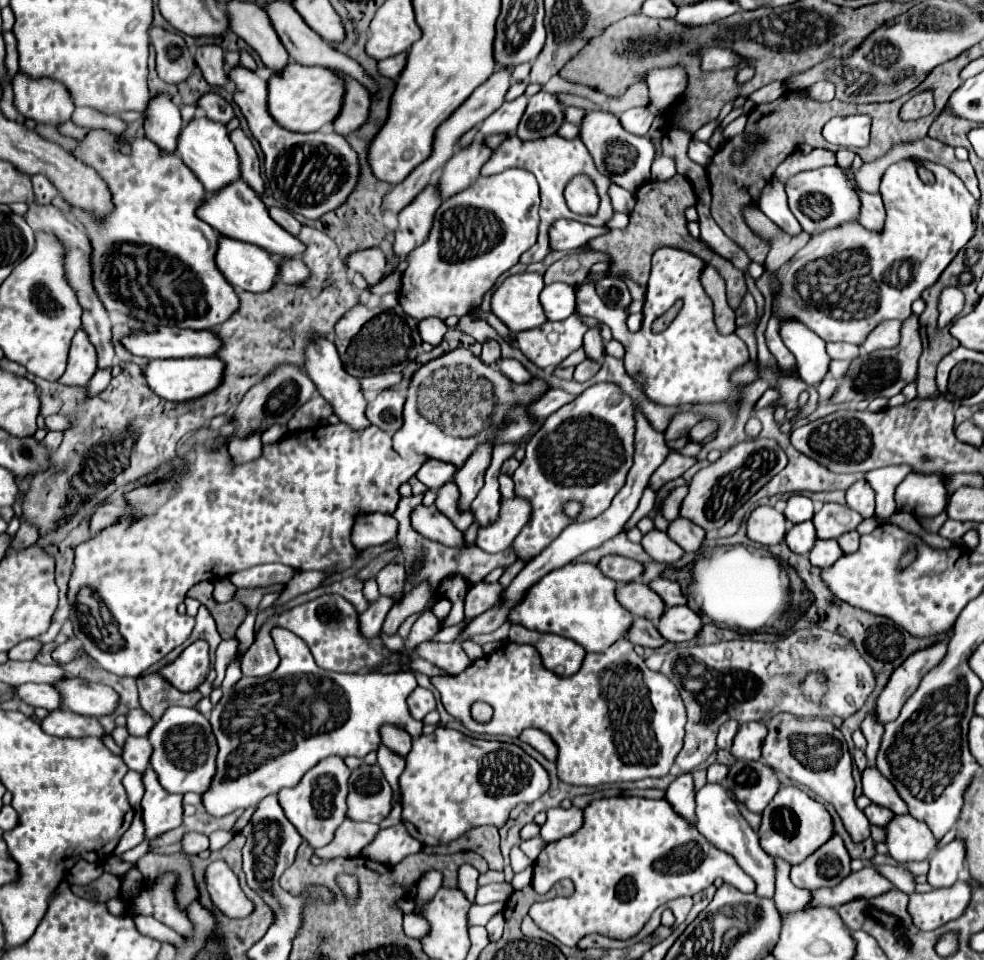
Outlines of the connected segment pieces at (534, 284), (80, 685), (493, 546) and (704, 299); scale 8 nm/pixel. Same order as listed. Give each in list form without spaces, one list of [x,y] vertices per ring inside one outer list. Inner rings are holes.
[[[523,272],[509,276],[491,298],[493,314],[513,332],[539,328],[547,322],[539,294],[543,290],[543,276]]]
[[[79,678],[61,680],[63,704],[83,716],[109,716],[119,706],[119,694],[105,684],[91,684]]]
[[[523,498],[501,500],[499,518],[493,524],[489,524],[487,528],[479,526],[476,545],[488,553],[507,550],[531,516],[527,504],[529,502]]]
[[[661,248],[653,254],[651,276],[647,282],[645,306],[643,306],[643,320],[641,330],[620,337],[620,332],[629,332],[623,326],[621,308],[607,308],[603,300],[597,296],[593,284],[583,284],[575,290],[577,296],[577,312],[583,316],[593,316],[605,322],[611,328],[612,336],[625,346],[625,368],[627,374],[643,386],[647,398],[661,406],[685,406],[685,404],[713,404],[713,402],[727,402],[729,408],[735,412],[739,408],[741,390],[743,386],[731,382],[731,374],[749,362],[749,352],[745,342],[735,336],[723,336],[715,324],[713,302],[705,294],[701,286],[701,270],[703,262],[695,260],[697,256],[675,250],[675,248]],[[677,300],[683,300],[683,308],[677,318],[669,324],[665,332],[653,334],[651,324],[663,316]]]

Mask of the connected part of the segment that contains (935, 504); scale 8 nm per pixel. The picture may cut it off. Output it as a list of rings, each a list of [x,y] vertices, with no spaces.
[[[907,474],[895,490],[897,508],[913,508],[915,516],[941,514],[947,506],[947,492],[939,476]]]

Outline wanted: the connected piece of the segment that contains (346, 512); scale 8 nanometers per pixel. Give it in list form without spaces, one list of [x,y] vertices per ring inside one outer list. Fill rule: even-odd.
[[[339,422],[339,424],[329,424],[329,426],[317,426],[317,428],[309,428],[309,430],[301,430],[295,434],[289,434],[287,438],[283,438],[277,444],[265,444],[263,448],[263,456],[259,460],[253,460],[249,464],[243,466],[231,466],[231,458],[229,452],[225,448],[217,448],[217,450],[209,450],[207,446],[199,446],[197,448],[197,460],[189,466],[179,470],[179,474],[175,474],[173,478],[165,478],[161,480],[157,486],[141,486],[129,494],[125,494],[129,506],[135,510],[133,518],[123,518],[119,524],[105,528],[101,534],[97,534],[95,538],[79,544],[75,548],[75,568],[73,568],[73,576],[69,580],[69,604],[71,604],[71,624],[73,624],[73,632],[75,636],[81,640],[83,650],[107,672],[117,674],[117,676],[141,676],[147,668],[151,668],[153,664],[157,664],[161,658],[165,658],[173,648],[177,648],[179,644],[183,644],[193,626],[195,620],[189,616],[181,616],[177,612],[177,606],[185,600],[185,594],[191,586],[203,582],[203,580],[219,580],[219,578],[227,578],[233,572],[241,572],[259,564],[285,564],[291,566],[297,572],[305,572],[305,570],[331,570],[333,566],[337,566],[337,570],[345,570],[347,566],[351,566],[353,558],[359,554],[353,544],[351,544],[351,526],[353,520],[359,512],[387,512],[391,514],[397,508],[399,502],[399,484],[407,482],[411,476],[415,476],[419,472],[419,468],[429,460],[429,456],[397,456],[397,452],[393,450],[391,442],[387,438],[391,438],[391,432],[383,432],[381,428],[365,428],[361,432],[351,430],[347,424]],[[81,594],[87,594],[87,598],[83,600]]]

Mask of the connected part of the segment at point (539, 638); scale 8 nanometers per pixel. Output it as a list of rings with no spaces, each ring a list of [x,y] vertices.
[[[513,624],[509,630],[509,642],[517,644],[533,644],[547,670],[555,672],[557,676],[571,676],[579,672],[585,660],[585,648],[575,644],[575,640],[567,640],[555,634],[539,634],[523,628],[521,624]]]

